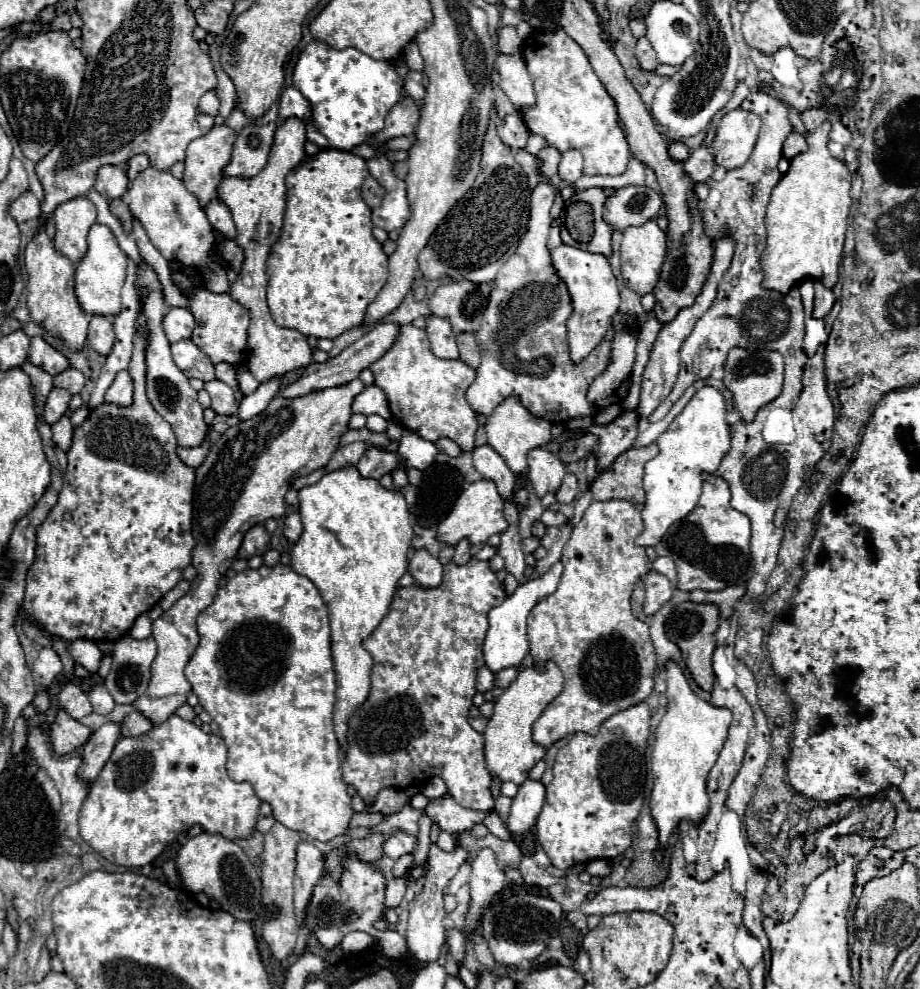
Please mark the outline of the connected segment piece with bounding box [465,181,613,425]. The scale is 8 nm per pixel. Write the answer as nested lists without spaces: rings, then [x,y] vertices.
[[[549,181],[537,183],[531,195],[527,233],[523,235],[517,251],[497,273],[481,329],[475,333],[481,351],[481,365],[477,367],[477,379],[467,389],[465,397],[471,409],[485,417],[489,417],[493,409],[511,395],[519,395],[533,415],[539,415],[553,425],[577,417],[593,417],[587,389],[609,361],[613,329],[607,333],[607,339],[603,339],[603,343],[583,359],[583,363],[571,363],[565,337],[565,323],[571,315],[571,297],[567,295],[563,281],[555,271],[551,271],[551,257],[545,247],[551,227],[549,209],[553,201],[553,185]]]

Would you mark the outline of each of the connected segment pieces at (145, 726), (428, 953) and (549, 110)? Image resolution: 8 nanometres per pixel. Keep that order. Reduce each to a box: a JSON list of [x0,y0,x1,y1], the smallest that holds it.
[[123,711,153,737],[407,843,469,963],[521,29,631,175]]

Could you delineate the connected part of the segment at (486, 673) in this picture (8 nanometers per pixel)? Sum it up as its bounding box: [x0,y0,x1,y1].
[477,667,495,693]

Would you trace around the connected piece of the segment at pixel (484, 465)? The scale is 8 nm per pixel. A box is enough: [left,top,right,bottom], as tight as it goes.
[473,445,515,499]

